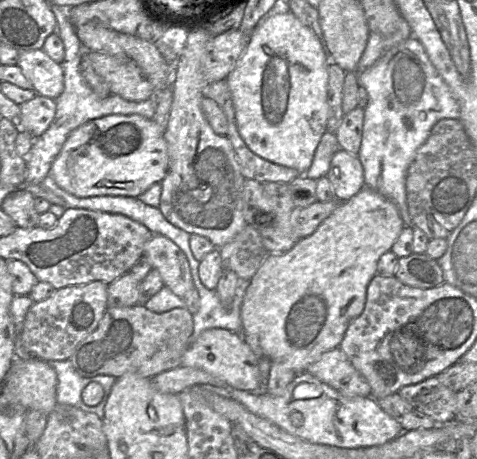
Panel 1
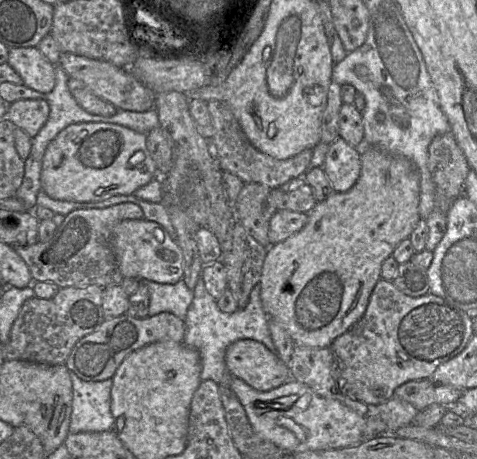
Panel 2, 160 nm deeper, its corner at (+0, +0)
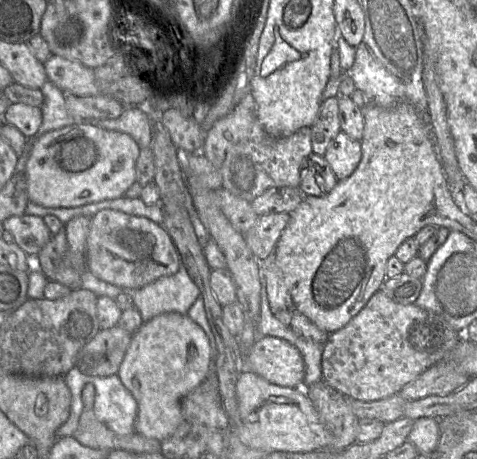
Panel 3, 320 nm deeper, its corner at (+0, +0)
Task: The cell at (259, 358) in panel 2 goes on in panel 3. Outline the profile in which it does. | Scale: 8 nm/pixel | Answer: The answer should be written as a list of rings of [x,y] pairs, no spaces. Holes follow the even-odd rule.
[[[260,337],[244,354],[245,368],[272,384],[284,387],[301,387],[305,364],[300,351],[285,339]]]

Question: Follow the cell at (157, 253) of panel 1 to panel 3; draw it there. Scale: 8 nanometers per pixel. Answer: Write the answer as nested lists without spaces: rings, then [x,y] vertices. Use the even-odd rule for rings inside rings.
[[[103,209],[91,218],[86,269],[95,277],[119,287],[140,288],[175,274],[180,265],[177,249],[162,225],[113,209]]]

